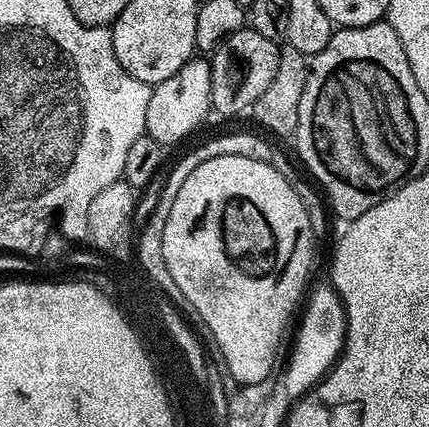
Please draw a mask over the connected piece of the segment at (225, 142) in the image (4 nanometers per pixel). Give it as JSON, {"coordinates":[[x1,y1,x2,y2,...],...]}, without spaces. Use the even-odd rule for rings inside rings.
{"coordinates":[[235,131,232,135,219,135,216,139,207,139,204,143,197,144,192,151,185,152,176,161,175,168,168,173,167,184,163,187,163,196,156,201,155,208,152,209,151,216,148,217,147,224,144,225,143,232,139,235,139,258,137,258,137,263,141,271,150,276,155,275,155,279,159,279,159,283,163,283,163,287,167,287,167,295,178,307,179,311,183,313,190,312,191,306,189,301,185,301,185,293,181,293,181,289,177,289,177,285,173,282,173,276,169,274,169,269,165,269,165,253,161,249,161,241,165,237,165,221,169,221,169,209,173,205,173,197,177,197,177,189,181,189,181,185,185,185,189,173,193,173,193,169,197,169,197,165,201,165,213,157,249,157,253,161,261,161,265,165,277,169,277,173,281,173,281,177,285,177,285,181,289,181,289,185,293,185,293,193,297,193,297,197,301,197,301,205,305,205,305,213,309,213,312,236,316,240,322,241,327,235,327,215,329,219,329,211,325,206,324,196,304,178,300,168,294,162,291,164,287,160,285,152,278,151,270,143,270,141,272,142,270,138,264,137,262,134,259,135,254,135,251,131],[262,137,268,140,262,139],[298,170,301,176,299,176]]}

